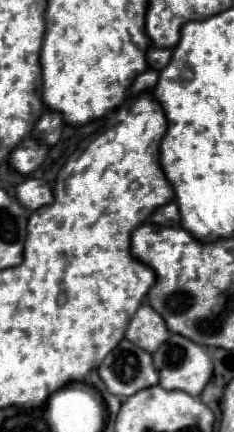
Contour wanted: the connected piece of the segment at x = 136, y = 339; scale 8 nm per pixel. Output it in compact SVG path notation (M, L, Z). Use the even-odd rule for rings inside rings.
M143 304L133 316L125 338L147 352L155 352L169 338L169 330L157 312L149 304Z

